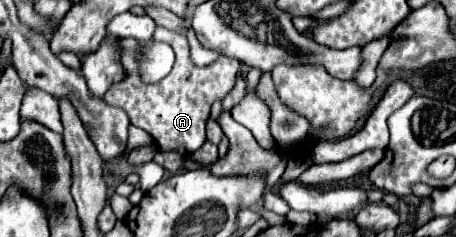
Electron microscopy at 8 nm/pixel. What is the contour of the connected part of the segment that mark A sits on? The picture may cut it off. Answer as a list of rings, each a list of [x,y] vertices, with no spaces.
[[[157,28],[153,40],[167,42],[175,50],[177,60],[175,60],[173,70],[161,82],[145,84],[141,80],[139,60],[137,60],[137,54],[141,52],[141,44],[135,38],[123,38],[121,40],[121,50],[123,50],[121,64],[125,66],[127,78],[123,82],[111,86],[109,92],[103,96],[103,100],[109,106],[125,110],[131,124],[137,128],[143,128],[147,134],[151,134],[161,152],[173,150],[183,156],[189,156],[197,148],[203,146],[205,122],[209,118],[211,104],[215,100],[225,98],[225,94],[233,88],[241,62],[235,58],[229,58],[229,56],[221,56],[217,62],[213,62],[205,68],[197,68],[195,64],[191,64],[189,46],[187,46],[185,36],[179,36],[177,32],[167,32],[165,28]]]

